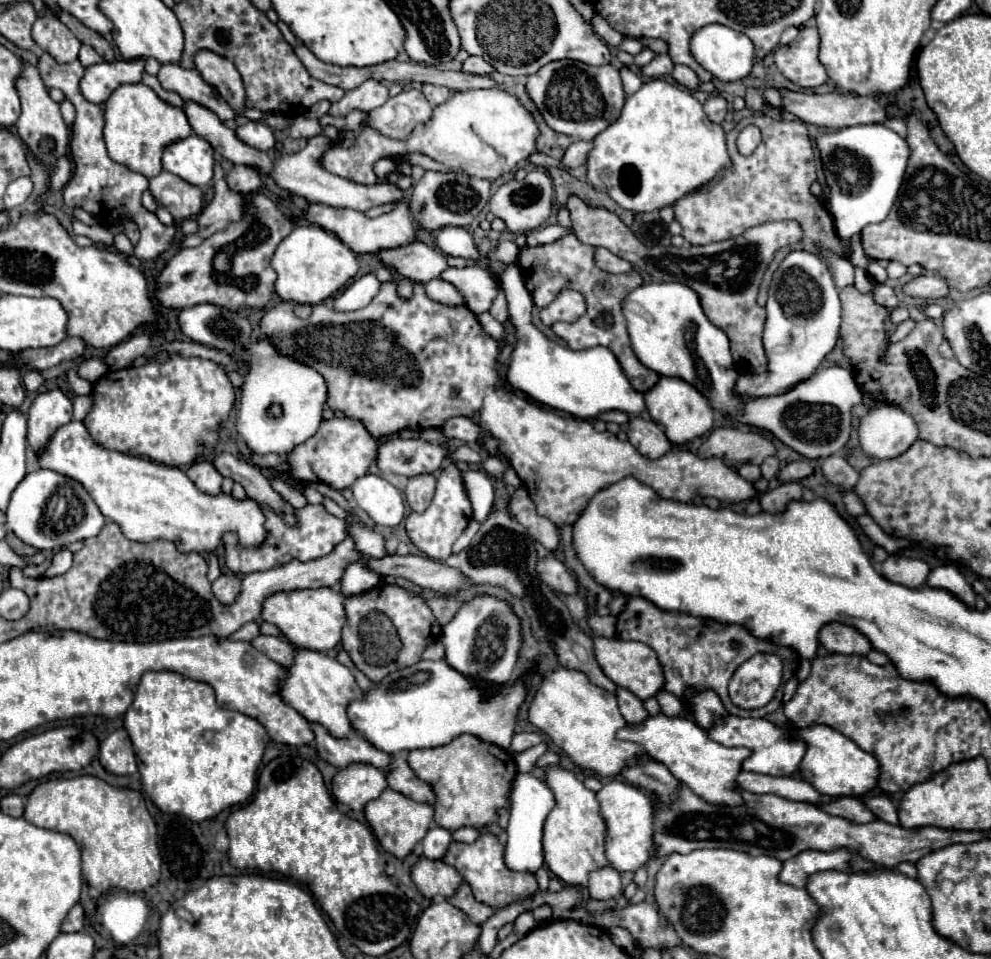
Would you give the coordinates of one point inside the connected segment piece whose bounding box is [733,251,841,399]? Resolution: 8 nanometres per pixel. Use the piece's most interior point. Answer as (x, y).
(803, 311)

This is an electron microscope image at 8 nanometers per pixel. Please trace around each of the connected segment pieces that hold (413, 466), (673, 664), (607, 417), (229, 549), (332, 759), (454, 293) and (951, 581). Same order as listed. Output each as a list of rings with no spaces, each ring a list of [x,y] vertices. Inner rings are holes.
[[[393,439],[379,447],[377,465],[387,475],[415,477],[421,473],[435,473],[447,453],[447,441],[429,443],[423,439]]]
[[[631,597],[625,611],[617,617],[617,637],[625,639],[625,641],[627,639],[641,641],[657,653],[659,663],[663,667],[663,675],[665,675],[665,691],[669,691],[677,697],[683,697],[683,693],[689,685],[693,685],[695,689],[703,689],[703,687],[713,689],[721,697],[725,709],[731,715],[739,715],[739,717],[765,717],[765,715],[773,713],[781,705],[783,685],[797,671],[797,665],[799,665],[799,657],[791,649],[777,647],[771,641],[759,641],[745,627],[721,625],[717,621],[699,619],[699,617],[693,617],[687,613],[663,611],[643,597]],[[755,653],[771,653],[771,655],[781,657],[781,661],[783,661],[783,685],[777,689],[777,693],[773,697],[773,705],[769,705],[767,711],[765,709],[745,711],[745,709],[733,705],[727,695],[727,683],[729,683],[731,675],[743,661],[753,657]]]
[[[607,411],[607,413],[601,413],[601,415],[599,415],[599,419],[601,419],[601,421],[605,421],[605,423],[613,421],[613,423],[623,425],[623,423],[627,423],[627,421],[629,421],[629,415],[627,415],[627,413],[621,413],[621,411]]]
[[[261,505],[263,515],[267,517],[265,529],[267,529],[267,539],[261,545],[255,547],[241,547],[237,543],[237,535],[225,533],[223,535],[223,547],[225,547],[225,569],[235,573],[235,575],[249,575],[255,571],[267,571],[279,565],[285,565],[293,559],[297,561],[313,561],[319,557],[325,557],[333,551],[335,545],[339,545],[347,533],[345,533],[345,521],[327,513],[323,505],[305,505],[303,509],[295,509],[297,523],[287,525],[277,511],[269,511],[269,507]]]
[[[309,723],[315,733],[315,749],[321,755],[323,761],[335,765],[335,767],[347,767],[349,763],[371,763],[381,771],[387,771],[391,763],[391,755],[375,749],[369,745],[361,735],[355,731],[349,737],[333,737],[323,725]]]
[[[431,279],[429,283],[425,283],[425,293],[429,295],[429,299],[437,301],[437,303],[445,303],[445,305],[463,305],[463,297],[459,295],[459,291],[443,281],[443,279]]]
[[[947,563],[947,565],[939,565],[935,567],[929,577],[927,577],[927,585],[929,587],[937,587],[937,589],[947,589],[949,593],[957,595],[963,603],[967,603],[969,607],[975,605],[975,591],[971,589],[971,585],[965,581],[963,573],[959,571],[957,565]]]

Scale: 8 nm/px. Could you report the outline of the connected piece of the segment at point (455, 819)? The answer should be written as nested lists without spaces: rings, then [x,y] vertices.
[[[459,735],[441,747],[409,751],[407,763],[413,773],[433,789],[435,823],[447,831],[455,831],[465,825],[483,829],[497,821],[499,807],[509,807],[511,781],[517,769],[513,757],[493,743],[481,741],[473,735]]]

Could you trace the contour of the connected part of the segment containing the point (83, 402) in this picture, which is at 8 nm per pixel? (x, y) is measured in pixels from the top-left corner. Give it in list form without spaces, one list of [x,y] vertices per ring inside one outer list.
[[[75,397],[73,401],[73,421],[83,421],[91,409],[91,397]]]

